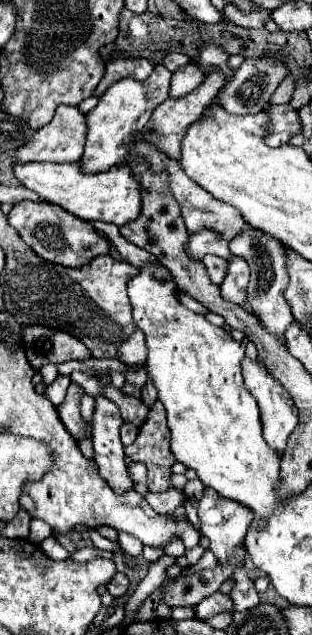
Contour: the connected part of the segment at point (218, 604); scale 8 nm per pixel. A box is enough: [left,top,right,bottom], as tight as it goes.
[194,592,232,618]

